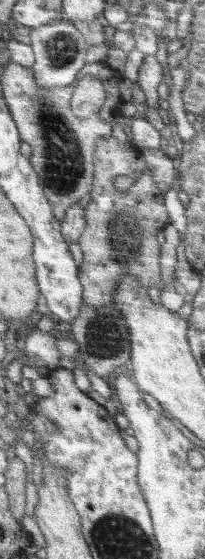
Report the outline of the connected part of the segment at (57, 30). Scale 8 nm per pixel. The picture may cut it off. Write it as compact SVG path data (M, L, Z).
M62 19L32 28L29 37L35 56L34 64L30 69L35 74L35 83L41 89L68 86L79 79L81 68L86 63L85 56L89 45L72 22Z

